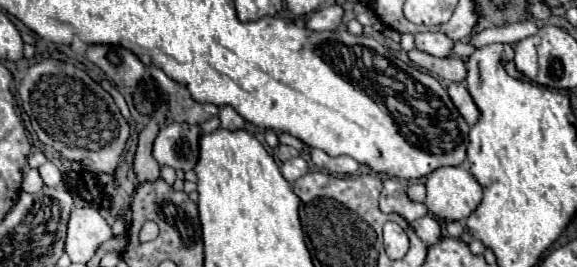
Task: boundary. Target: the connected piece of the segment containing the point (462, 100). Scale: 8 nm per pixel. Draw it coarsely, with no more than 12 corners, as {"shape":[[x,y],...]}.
{"shape":[[465,83],[447,87],[453,105],[469,125],[477,121],[477,107]]}

